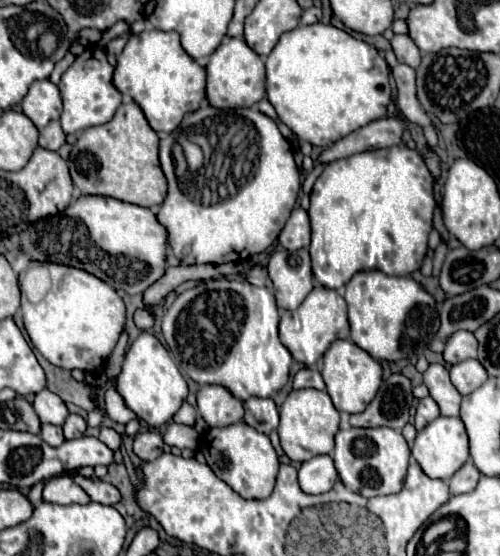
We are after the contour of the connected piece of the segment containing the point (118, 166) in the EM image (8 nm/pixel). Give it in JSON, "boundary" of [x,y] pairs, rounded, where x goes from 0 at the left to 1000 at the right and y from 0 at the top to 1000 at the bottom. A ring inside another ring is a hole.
{"boundary":[[[244,185],[228,214],[212,225],[168,232],[144,264],[140,318],[168,351],[228,354],[296,376],[316,376],[336,336],[316,290],[316,243],[296,225],[276,185]]]}

